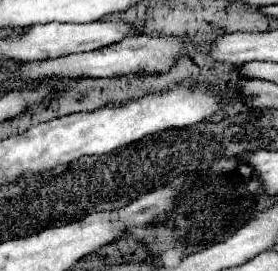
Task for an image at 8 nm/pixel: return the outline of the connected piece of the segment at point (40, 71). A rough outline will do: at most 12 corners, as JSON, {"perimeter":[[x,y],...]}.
{"perimeter":[[147,34],[19,66],[25,82],[167,72],[187,50]]}

